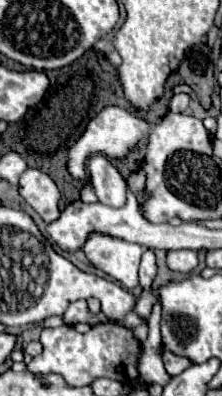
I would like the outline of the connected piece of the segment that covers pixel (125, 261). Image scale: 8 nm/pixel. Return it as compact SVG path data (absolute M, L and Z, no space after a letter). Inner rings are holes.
M93 231L81 249L97 269L117 279L123 287L135 289L137 269L143 253L141 245Z

